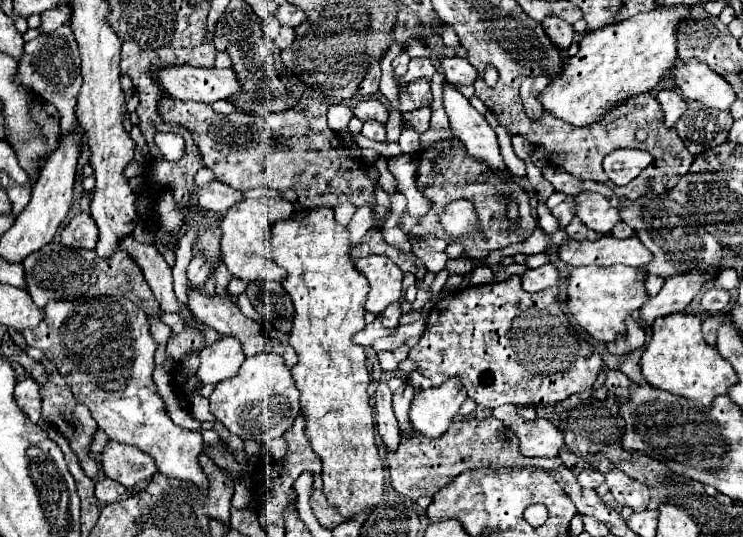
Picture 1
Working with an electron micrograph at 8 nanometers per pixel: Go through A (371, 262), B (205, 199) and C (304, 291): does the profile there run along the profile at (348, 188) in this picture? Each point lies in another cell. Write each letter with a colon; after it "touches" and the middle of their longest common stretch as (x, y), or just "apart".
A: apart
B: touches (228, 185)
C: touches (319, 207)

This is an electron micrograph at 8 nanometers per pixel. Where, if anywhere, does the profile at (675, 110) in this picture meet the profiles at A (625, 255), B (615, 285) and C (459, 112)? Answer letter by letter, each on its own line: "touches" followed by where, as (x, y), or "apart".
A: apart
B: apart
C: apart

